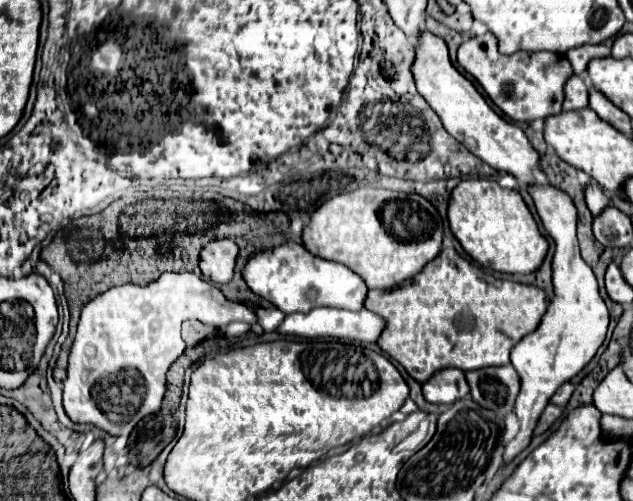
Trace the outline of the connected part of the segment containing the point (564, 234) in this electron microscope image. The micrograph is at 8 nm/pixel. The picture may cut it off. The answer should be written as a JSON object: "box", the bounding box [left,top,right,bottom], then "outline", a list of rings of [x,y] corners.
{"box":[502,183,608,465],"outline":[[[532,183],[528,185],[528,193],[534,199],[534,205],[542,219],[544,229],[556,243],[556,253],[552,261],[554,295],[550,299],[548,311],[544,313],[544,319],[540,321],[540,327],[532,331],[532,335],[526,335],[512,349],[512,355],[510,355],[510,361],[522,379],[522,389],[516,399],[516,415],[520,421],[520,431],[504,447],[502,465],[512,463],[530,445],[538,419],[544,407],[548,405],[550,397],[556,393],[556,389],[564,381],[572,379],[592,361],[598,347],[604,343],[606,329],[608,329],[608,309],[604,305],[604,299],[598,293],[596,277],[578,251],[576,205],[564,191],[552,185]]]}

